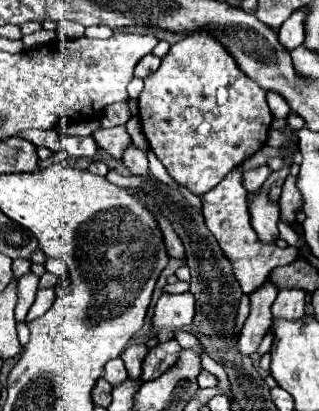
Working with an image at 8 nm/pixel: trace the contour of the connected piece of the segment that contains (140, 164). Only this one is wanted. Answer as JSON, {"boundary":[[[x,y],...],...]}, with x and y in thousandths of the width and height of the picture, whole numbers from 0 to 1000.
{"boundary":[[[417,345],[398,355],[398,365],[386,370],[386,399],[429,428],[442,423],[467,423],[467,409],[461,409],[461,375],[436,360],[417,355]]]}

